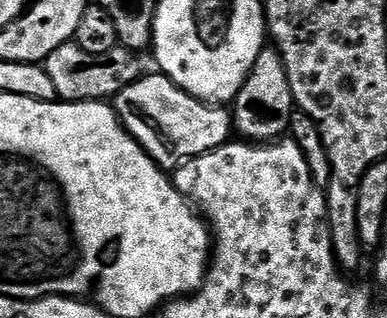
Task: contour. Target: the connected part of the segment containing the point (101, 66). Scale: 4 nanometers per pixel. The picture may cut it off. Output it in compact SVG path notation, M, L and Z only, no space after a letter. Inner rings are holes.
M75 41L62 44L50 52L42 65L46 76L54 83L54 92L62 102L99 102L115 99L130 84L134 84L142 76L140 70L141 55L135 50L128 50L119 44L102 56L94 56L91 52L82 52Z

